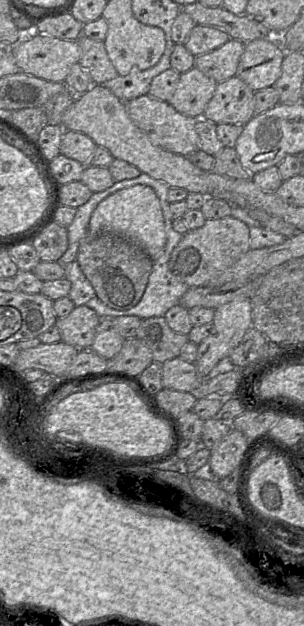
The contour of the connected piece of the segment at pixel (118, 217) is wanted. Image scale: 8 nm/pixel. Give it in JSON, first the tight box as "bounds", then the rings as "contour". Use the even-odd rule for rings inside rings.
{"bounds":[88,184,167,261],"contour":[[[136,184],[118,190],[100,201],[90,216],[88,235],[102,234],[120,236],[142,248],[153,261],[159,258],[167,239],[163,213],[155,191],[148,185]]]}

